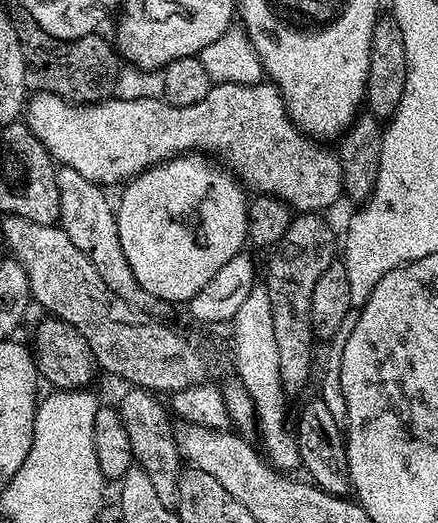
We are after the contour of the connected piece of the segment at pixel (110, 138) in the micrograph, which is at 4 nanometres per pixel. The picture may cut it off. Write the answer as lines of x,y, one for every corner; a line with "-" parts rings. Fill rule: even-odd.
266,79
259,81
257,85
241,85
240,83
230,82
211,84
208,95
204,95
204,99
200,103
192,103
188,107
169,105
165,99
132,99
131,101
107,99
105,101
96,101
89,105
79,105
72,101
65,101
62,97
57,97
51,93
35,92
27,100
24,110
24,123
32,131
32,135
36,135
36,139
40,139
40,143
49,151
51,157
54,158
59,166
71,169
72,171
80,171
80,175
84,175
84,179
88,179
92,183
103,187
118,184
118,186
121,186
123,183
129,182
131,179
137,177
142,170
150,168
151,165
158,165
160,162
168,161
172,157
180,157
183,153
196,152
217,155
219,158
226,157
222,158
224,159
226,168
233,172
234,176
242,182
247,190
253,191
258,195
278,197
281,201
286,202
291,210
297,211
298,213
322,213
326,211
329,205
336,204
338,196
343,196
344,193
342,187
342,160
338,158
337,152
333,148
325,149
322,146
325,144
321,140
301,133
294,125
294,120
288,115
286,104
280,95
280,91

